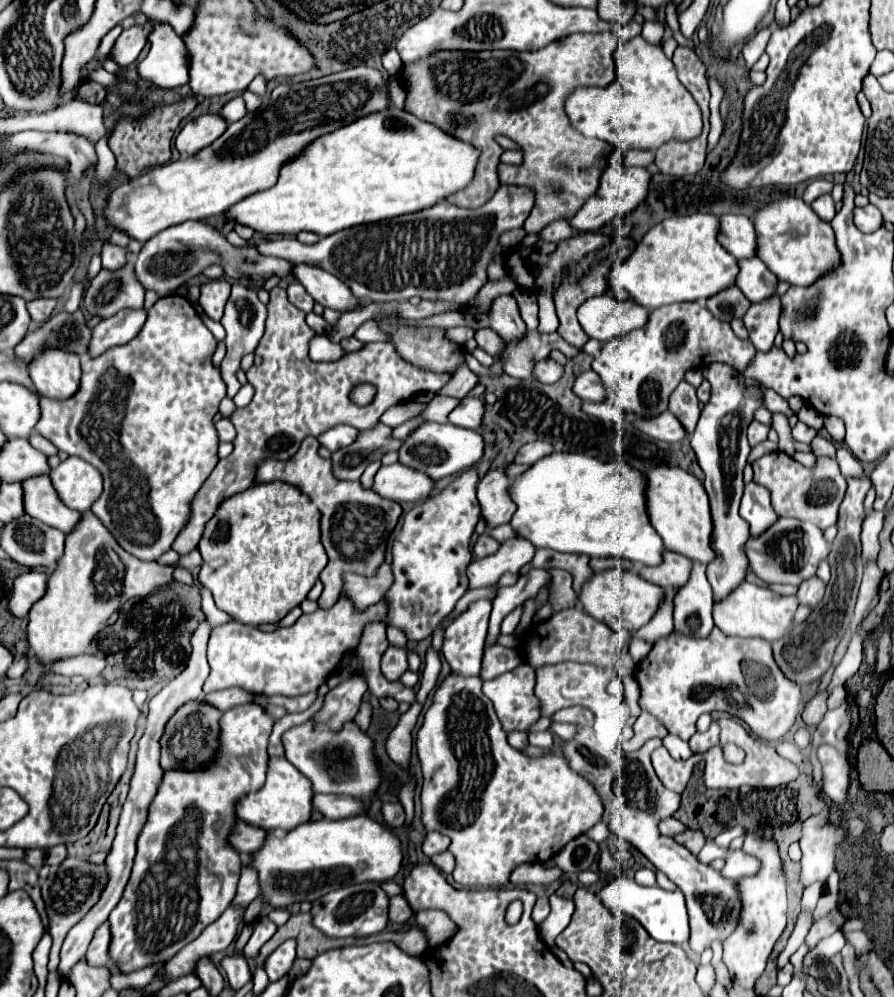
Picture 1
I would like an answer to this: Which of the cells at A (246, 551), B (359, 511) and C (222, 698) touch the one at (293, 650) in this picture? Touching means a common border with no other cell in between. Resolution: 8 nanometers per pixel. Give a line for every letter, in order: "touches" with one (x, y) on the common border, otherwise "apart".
A: touches (244, 622)
B: touches (333, 604)
C: touches (229, 687)

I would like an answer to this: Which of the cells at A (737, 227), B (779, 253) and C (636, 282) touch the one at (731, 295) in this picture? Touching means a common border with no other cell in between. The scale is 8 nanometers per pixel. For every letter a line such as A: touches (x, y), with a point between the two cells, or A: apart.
A: apart
B: apart
C: touches (719, 292)

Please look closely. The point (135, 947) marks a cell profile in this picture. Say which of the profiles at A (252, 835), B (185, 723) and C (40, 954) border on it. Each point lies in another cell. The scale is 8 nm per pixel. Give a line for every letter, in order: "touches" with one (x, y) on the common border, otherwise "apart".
A: touches (232, 845)
B: touches (208, 759)
C: apart

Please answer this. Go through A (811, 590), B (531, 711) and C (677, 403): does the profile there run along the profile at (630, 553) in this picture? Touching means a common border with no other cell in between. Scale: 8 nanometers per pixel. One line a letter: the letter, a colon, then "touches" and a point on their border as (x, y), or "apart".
A: apart
B: apart
C: apart

